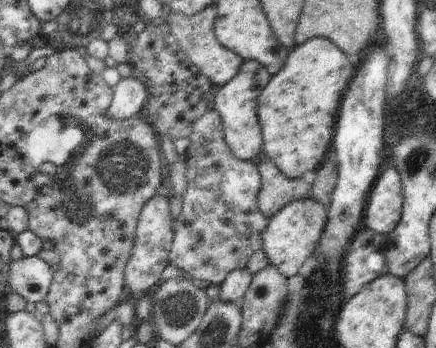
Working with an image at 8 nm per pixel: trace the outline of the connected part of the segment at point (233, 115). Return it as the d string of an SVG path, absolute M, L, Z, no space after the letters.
M244 60L242 67L232 81L217 87L214 96L214 108L220 112L223 123L223 136L236 159L251 161L262 150L263 131L257 112L257 99L268 82L272 79L268 70L259 62Z

